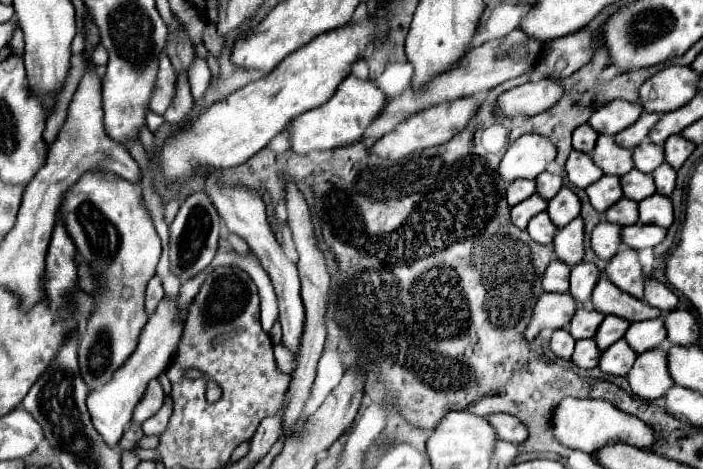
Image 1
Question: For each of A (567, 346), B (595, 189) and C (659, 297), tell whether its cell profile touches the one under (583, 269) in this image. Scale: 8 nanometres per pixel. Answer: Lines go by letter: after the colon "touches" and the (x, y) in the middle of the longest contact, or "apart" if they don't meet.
A: apart
B: apart
C: apart

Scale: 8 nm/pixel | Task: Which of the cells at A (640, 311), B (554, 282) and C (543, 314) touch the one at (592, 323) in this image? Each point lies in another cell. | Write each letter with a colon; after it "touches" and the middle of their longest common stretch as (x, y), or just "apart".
A: touches (597, 310)
B: apart
C: touches (571, 317)

